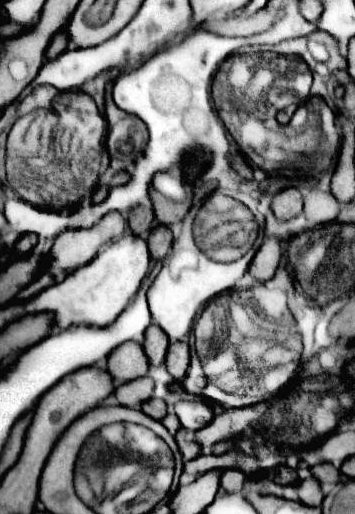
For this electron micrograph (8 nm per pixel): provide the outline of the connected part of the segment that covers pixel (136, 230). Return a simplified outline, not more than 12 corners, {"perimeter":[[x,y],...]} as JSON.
{"perimeter":[[146,206],[130,212],[132,234],[140,236],[154,224],[154,212]]}

